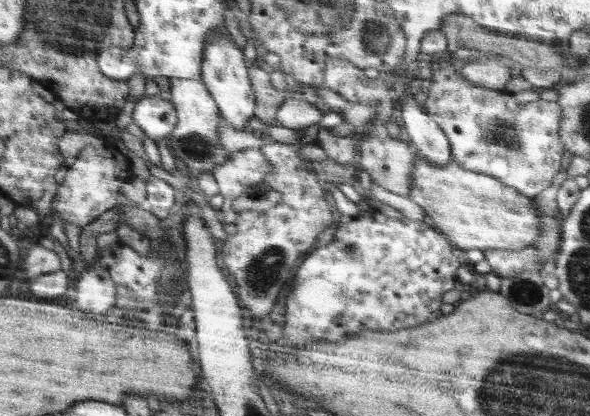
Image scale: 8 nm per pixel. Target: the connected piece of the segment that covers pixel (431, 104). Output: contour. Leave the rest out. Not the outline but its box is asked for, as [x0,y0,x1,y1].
[422,60,565,199]

